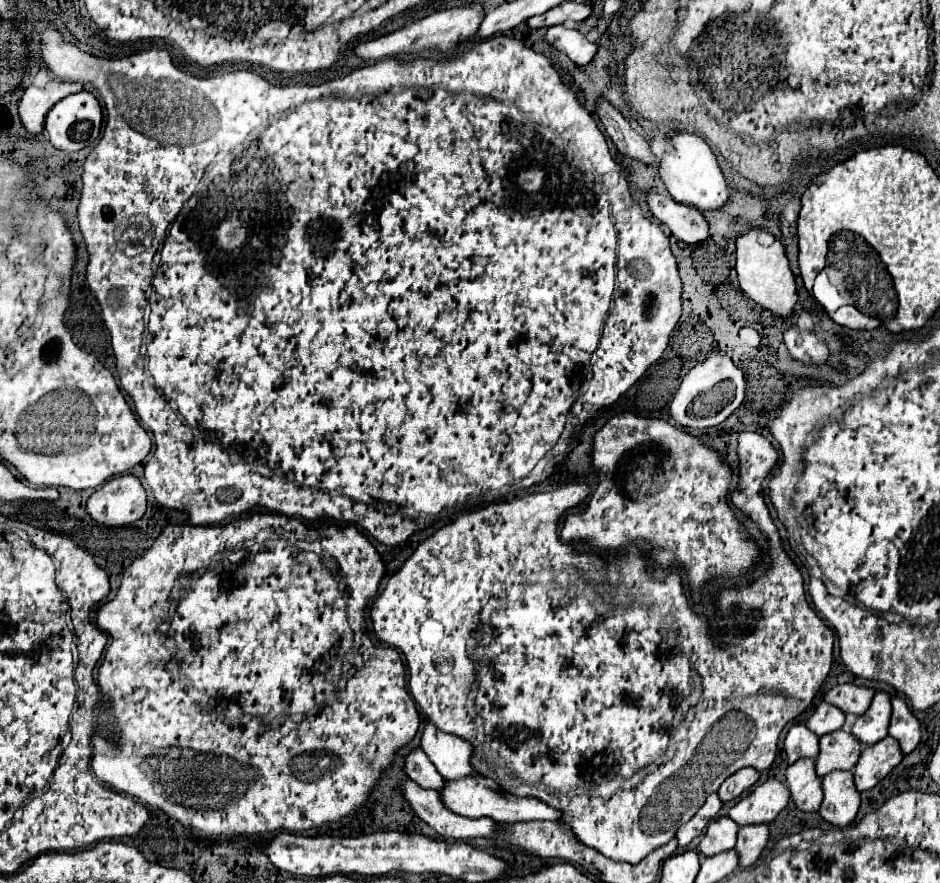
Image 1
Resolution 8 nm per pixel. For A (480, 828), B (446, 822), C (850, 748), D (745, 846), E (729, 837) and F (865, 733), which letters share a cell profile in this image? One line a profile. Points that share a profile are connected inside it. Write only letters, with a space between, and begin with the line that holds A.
A B
C
D
E
F

